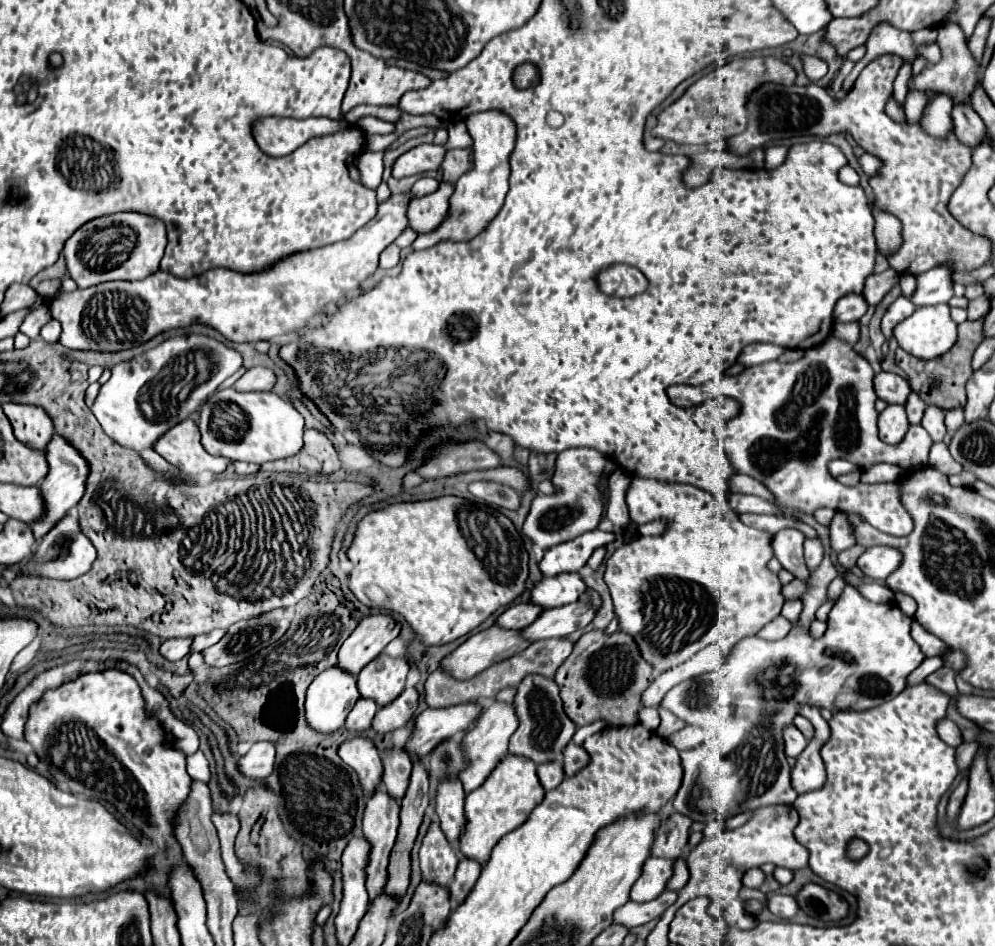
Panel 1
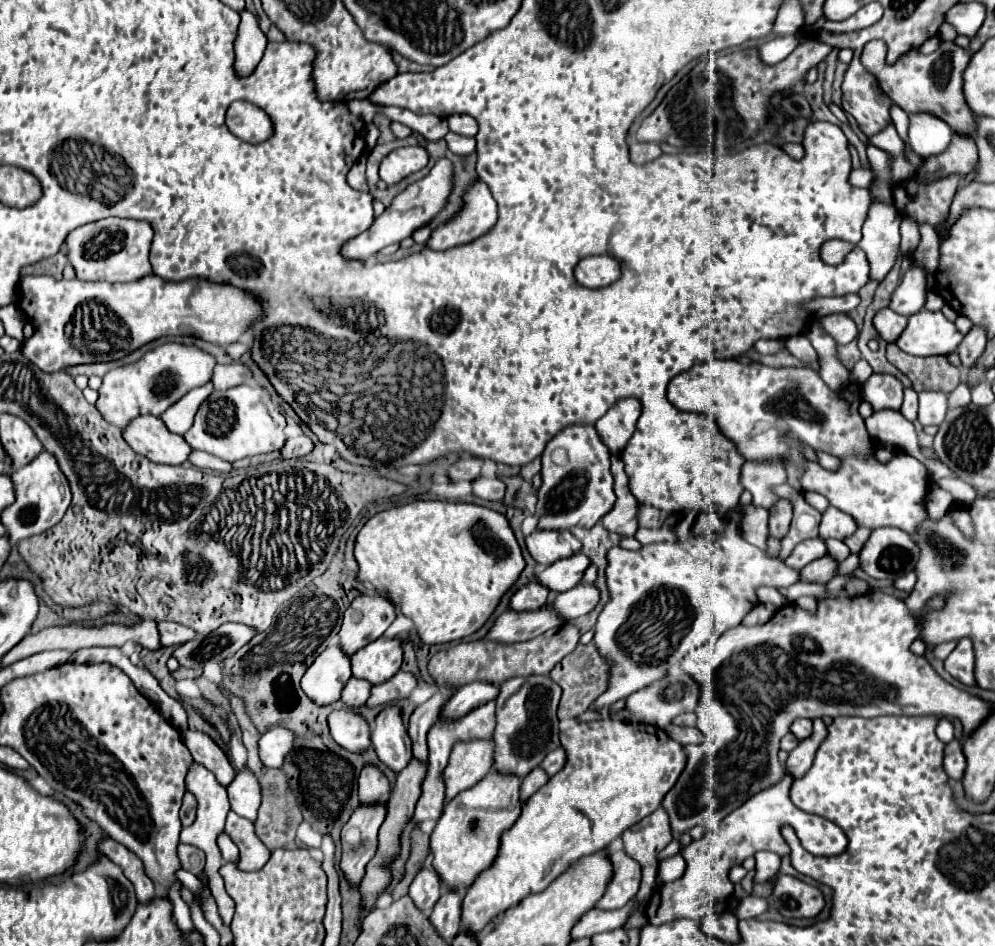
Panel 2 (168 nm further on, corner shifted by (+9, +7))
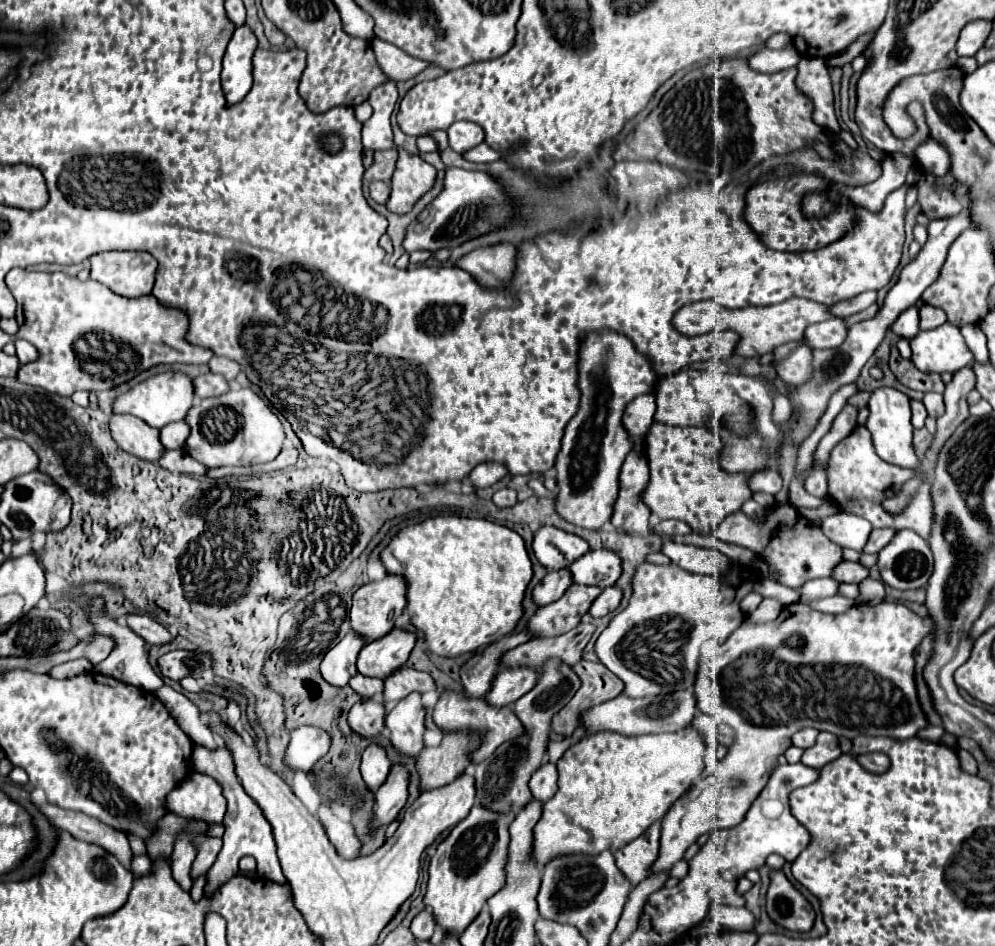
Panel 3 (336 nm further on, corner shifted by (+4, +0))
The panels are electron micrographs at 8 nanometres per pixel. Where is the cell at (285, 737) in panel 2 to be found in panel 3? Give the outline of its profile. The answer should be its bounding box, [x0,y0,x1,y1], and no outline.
[286,725,330,771]

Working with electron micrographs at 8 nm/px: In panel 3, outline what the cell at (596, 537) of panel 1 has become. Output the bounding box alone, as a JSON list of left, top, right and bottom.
[532,525,590,571]

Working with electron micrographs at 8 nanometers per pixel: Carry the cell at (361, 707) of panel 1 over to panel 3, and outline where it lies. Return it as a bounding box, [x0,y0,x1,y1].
[350,673,384,699]

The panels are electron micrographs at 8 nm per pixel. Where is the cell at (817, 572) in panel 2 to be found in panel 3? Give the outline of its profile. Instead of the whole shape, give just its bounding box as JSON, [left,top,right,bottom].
[834,561,868,583]

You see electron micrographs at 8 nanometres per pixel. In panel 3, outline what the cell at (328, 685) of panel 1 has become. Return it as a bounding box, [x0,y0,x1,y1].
[320,633,368,687]

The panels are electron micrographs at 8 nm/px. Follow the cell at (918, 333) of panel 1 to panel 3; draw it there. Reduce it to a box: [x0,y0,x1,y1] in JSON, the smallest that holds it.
[910,323,974,373]

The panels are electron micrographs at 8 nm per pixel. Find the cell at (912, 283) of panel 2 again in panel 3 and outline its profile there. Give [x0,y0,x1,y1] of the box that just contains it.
[892,307,918,339]

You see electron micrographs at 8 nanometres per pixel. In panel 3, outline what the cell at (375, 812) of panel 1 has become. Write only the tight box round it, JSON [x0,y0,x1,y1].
[360,745,392,789]

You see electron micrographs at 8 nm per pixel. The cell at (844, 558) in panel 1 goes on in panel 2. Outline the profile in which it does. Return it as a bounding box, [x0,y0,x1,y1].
[845,528,871,554]

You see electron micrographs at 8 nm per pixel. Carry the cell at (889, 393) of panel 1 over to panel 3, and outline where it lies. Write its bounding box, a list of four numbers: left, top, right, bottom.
[866,387,920,469]

